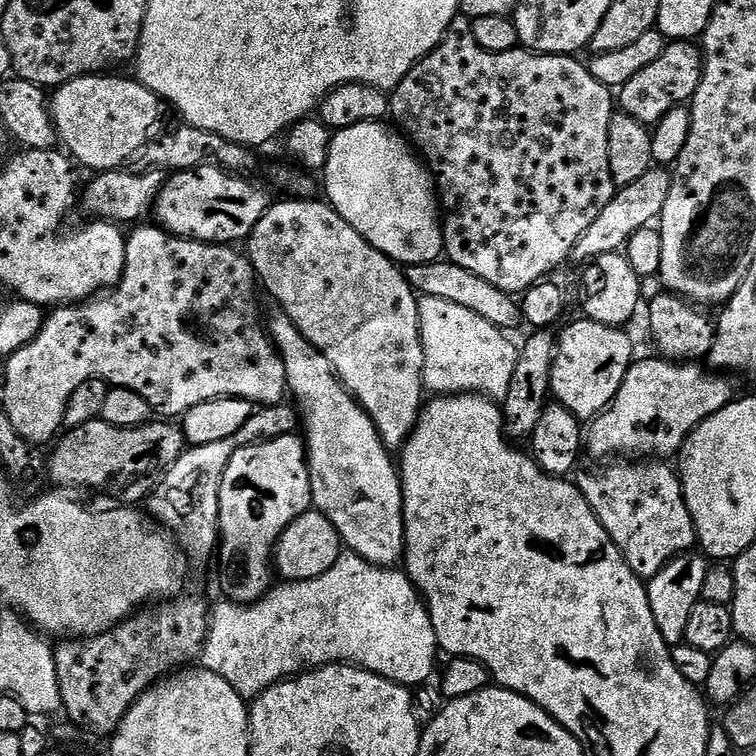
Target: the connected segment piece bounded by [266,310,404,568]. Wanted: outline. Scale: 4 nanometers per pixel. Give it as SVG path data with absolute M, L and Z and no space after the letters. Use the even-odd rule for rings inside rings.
M279 310L273 311L272 317L267 317L266 331L272 337L272 342L276 346L277 352L280 353L282 362L286 366L286 378L288 379L288 392L294 397L295 403L298 405L299 411L302 413L302 439L308 449L308 469L310 470L310 490L312 491L312 503L315 511L321 512L327 520L334 526L334 530L339 534L343 547L350 552L356 552L362 558L366 558L366 562L370 562L379 568L391 568L399 565L404 559L404 488L400 484L400 474L398 471L397 461L394 459L393 453L382 442L382 438L378 434L378 430L374 426L374 422L366 414L366 410L361 404L349 394L344 388L344 383L336 376L336 372L330 366L330 362L322 353L312 345L312 343L303 336L298 330L298 326L294 326L292 319Z

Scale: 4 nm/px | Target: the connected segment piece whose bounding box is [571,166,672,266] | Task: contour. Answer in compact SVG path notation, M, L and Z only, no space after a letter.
M654 166L638 182L630 182L630 186L619 189L616 197L606 205L606 210L598 214L594 226L582 238L578 238L578 246L574 246L571 263L580 266L587 265L596 260L600 255L608 255L611 252L619 253L627 249L628 240L638 230L649 227L653 222L659 221L662 210L666 206L666 198L670 198L670 186L672 185L672 172L664 166Z

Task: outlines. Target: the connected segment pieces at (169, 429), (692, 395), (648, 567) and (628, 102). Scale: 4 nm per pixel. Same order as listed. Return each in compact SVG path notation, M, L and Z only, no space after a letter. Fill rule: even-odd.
M98 419L86 422L86 426L69 428L55 441L53 452L47 457L47 479L52 479L56 483L53 485L64 490L109 488L125 496L128 499L125 501L143 501L184 453L186 441L183 431L172 424L175 423L149 422L133 428L119 428Z
M637 359L628 367L618 394L614 394L607 408L587 425L587 455L589 452L597 456L600 462L609 458L675 457L683 449L688 435L707 416L732 403L734 393L727 375L717 374L696 362L655 359Z
M622 460L596 466L600 468L594 469L593 472L579 473L581 476L580 480L578 479L578 487L586 502L590 502L590 510L594 510L606 534L610 534L622 558L626 558L630 570L634 570L634 574L645 582L652 580L654 574L658 574L658 570L665 568L675 556L681 556L697 547L696 527L684 501L684 488L680 485L677 469L668 464L671 463L658 460Z
M678 40L665 43L662 54L646 70L634 74L626 86L619 89L619 111L630 114L630 118L638 118L638 122L655 126L670 110L680 105L687 105L698 90L704 73L704 53L695 43Z

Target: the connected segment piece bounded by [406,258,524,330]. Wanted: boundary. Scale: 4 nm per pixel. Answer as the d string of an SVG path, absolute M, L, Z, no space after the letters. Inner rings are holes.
M447 258L432 260L429 264L413 264L407 269L408 285L420 296L446 298L450 302L458 302L458 306L466 306L466 310L474 310L486 322L505 330L521 327L524 324L524 312L520 308L520 300L513 293L498 290L498 286L490 286L486 278L478 278L478 274L470 274L470 270L453 264Z

